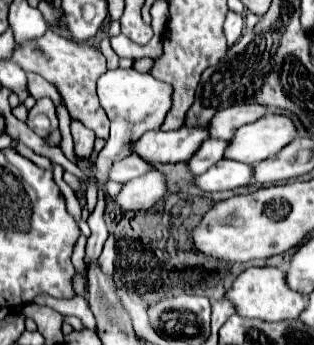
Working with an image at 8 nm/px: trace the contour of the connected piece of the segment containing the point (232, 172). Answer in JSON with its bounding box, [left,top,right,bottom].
[193,160,253,192]

